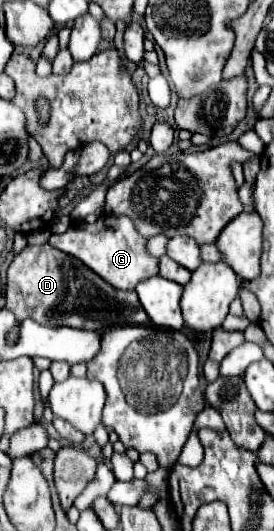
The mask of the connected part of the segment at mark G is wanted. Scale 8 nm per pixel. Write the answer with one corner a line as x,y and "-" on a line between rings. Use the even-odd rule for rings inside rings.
104,215
90,224
86,221
74,223
66,233
52,235
48,241
54,249
60,249
76,259
80,259
86,267
90,267
94,273
98,273
104,281
118,289
134,289
140,279
152,277
158,273
158,257
152,257
146,251
148,239
142,237
130,217
116,217
116,215

